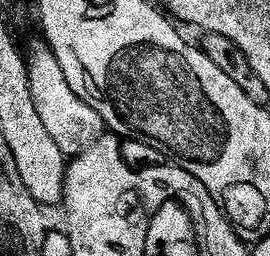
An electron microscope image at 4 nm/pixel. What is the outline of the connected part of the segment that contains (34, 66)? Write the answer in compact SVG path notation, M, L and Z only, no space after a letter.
M39 42L26 56L26 73L30 79L32 100L36 102L36 112L44 122L52 142L60 146L63 156L73 158L83 152L97 136L101 136L104 125L100 114L88 106L68 86L68 78L64 78L64 70L60 70L60 62L56 62L54 53L50 51L49 44Z

